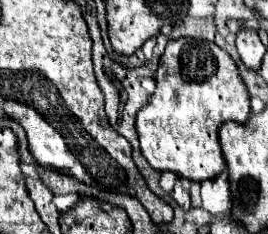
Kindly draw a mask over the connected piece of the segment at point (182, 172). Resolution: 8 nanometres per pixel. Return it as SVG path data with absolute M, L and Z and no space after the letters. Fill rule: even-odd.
M180 38L170 40L160 66L156 70L156 90L150 96L148 104L138 112L136 116L136 130L140 136L140 148L142 156L148 160L148 164L154 170L170 170L180 178L188 178L190 182L204 182L210 178L216 178L220 172L226 170L220 144L218 144L218 128L232 120L238 124L244 124L250 116L250 96L246 86L242 86L242 78L236 70L234 60L216 44L210 44L210 48L202 48L200 42Z

